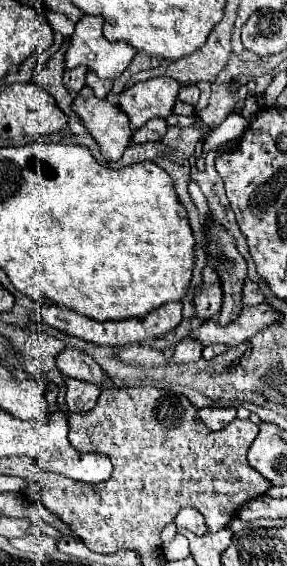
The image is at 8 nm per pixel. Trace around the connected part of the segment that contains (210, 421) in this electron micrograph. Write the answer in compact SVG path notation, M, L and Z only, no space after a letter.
M203 408L199 410L199 418L211 428L221 430L235 418L235 408Z

